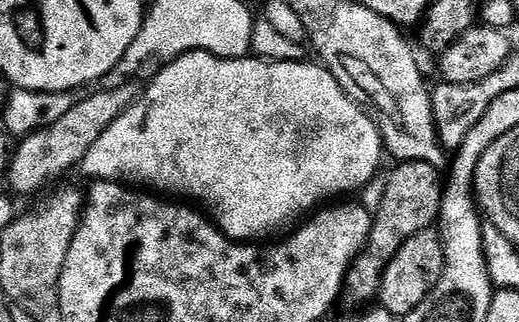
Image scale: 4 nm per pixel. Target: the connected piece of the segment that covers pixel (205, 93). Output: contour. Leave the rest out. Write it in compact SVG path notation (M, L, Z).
M189 52L185 56L179 56L170 64L162 65L156 71L159 73L156 74L155 81L148 88L142 89L139 99L131 105L131 108L125 110L125 114L121 114L121 118L117 118L117 122L113 122L113 126L109 126L109 130L105 130L101 138L97 138L97 142L93 142L93 150L89 150L89 154L83 159L82 171L87 171L92 181L113 180L128 186L146 186L156 193L170 194L172 197L186 198L188 201L200 200L204 204L202 207L209 213L210 219L230 240L262 241L262 236L267 236L270 232L285 227L286 224L294 225L302 221L320 206L336 198L346 197L343 196L346 192L358 193L372 179L380 175L379 163L382 162L383 156L385 160L383 136L363 105L358 104L339 85L337 78L326 66L319 62L307 63L297 60L264 60L262 58L223 60L219 56L214 56L212 52Z

